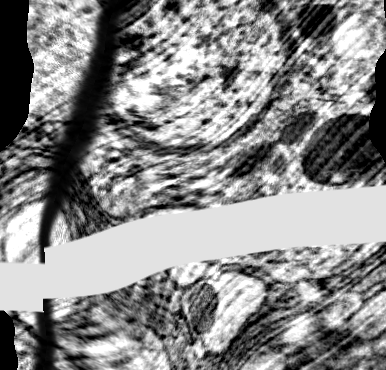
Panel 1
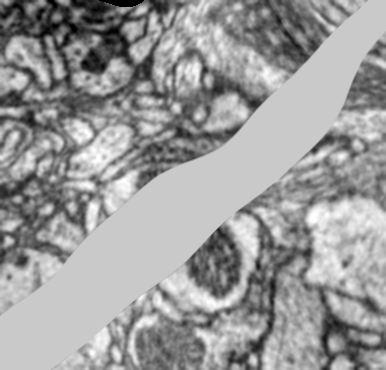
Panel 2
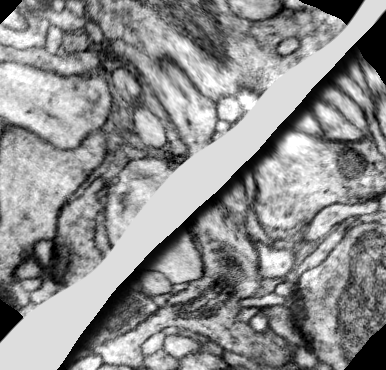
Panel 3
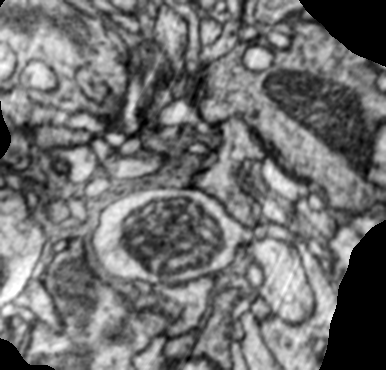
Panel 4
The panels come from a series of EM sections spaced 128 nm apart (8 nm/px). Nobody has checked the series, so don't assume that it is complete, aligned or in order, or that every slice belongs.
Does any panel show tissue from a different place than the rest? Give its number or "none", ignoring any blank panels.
1

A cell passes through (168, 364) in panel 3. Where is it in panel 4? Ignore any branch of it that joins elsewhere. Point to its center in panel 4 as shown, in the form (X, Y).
(33, 298)

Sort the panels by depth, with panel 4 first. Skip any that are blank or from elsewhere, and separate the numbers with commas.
4, 2, 3

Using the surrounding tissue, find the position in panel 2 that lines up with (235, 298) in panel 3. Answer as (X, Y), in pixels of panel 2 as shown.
(69, 197)

